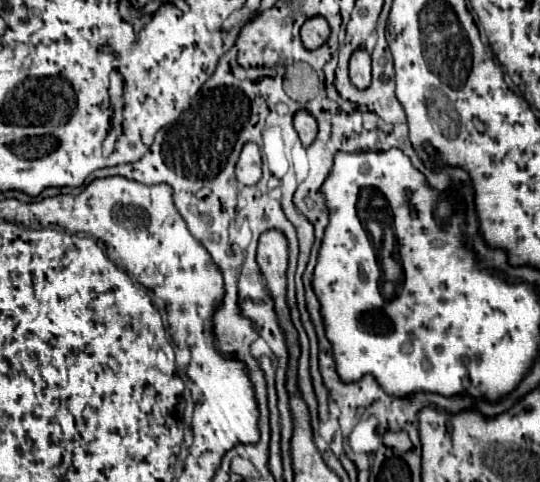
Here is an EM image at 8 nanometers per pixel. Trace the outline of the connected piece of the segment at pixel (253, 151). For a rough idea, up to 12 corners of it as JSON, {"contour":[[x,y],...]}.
{"contour":[[247,143],[235,173],[241,185],[261,179],[261,149]]}

